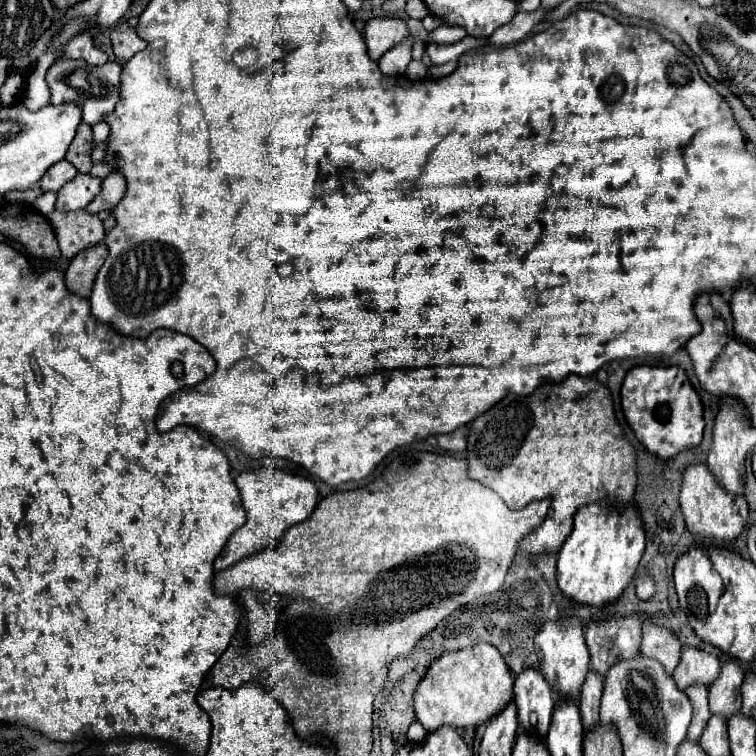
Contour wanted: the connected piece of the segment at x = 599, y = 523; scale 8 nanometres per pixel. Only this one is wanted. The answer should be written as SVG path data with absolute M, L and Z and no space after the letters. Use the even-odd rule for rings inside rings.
M605 502L583 506L575 514L573 532L567 536L557 558L557 584L567 600L599 608L617 602L625 588L633 582L637 564L643 556L645 532L635 506L627 506L623 514L607 508Z

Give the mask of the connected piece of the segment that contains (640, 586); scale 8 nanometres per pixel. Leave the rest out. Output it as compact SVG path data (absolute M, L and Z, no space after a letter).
M641 574L639 578L637 578L637 596L639 598L651 598L655 594L655 584L653 584L653 580L647 576L647 574Z

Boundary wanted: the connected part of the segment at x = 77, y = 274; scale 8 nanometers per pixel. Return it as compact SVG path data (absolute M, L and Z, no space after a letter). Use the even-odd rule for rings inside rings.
M99 242L99 246L91 246L91 250L81 250L69 264L67 272L65 272L65 280L67 280L67 288L73 294L79 296L89 296L93 290L93 282L95 276L99 272L99 268L103 266L107 258L107 246L105 242Z

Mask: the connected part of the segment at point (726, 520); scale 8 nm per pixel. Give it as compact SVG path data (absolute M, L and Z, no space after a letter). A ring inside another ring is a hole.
M707 464L687 466L681 486L681 512L685 516L687 530L699 546L725 546L729 542L735 542L735 538L739 538L749 524L749 510L745 498L737 498L721 490L713 474L707 470Z

